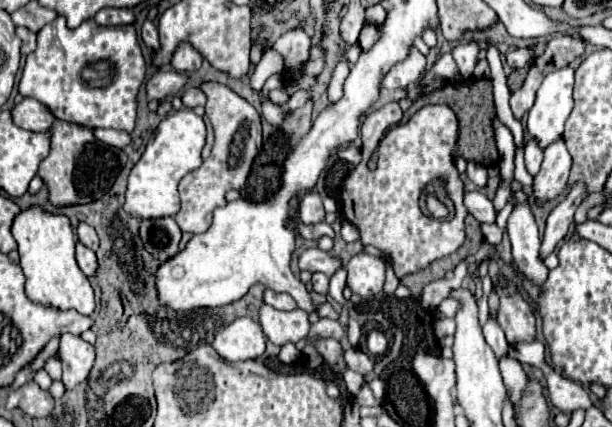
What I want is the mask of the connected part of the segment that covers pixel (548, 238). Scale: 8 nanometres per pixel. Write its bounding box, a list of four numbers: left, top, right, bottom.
[540,184,586,258]

